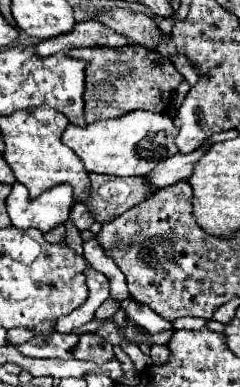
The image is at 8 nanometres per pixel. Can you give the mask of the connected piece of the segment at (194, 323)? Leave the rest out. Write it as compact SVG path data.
M176 318L172 322L174 330L180 330L180 328L194 330L194 328L202 328L202 326L206 326L206 320L202 320L202 318Z

